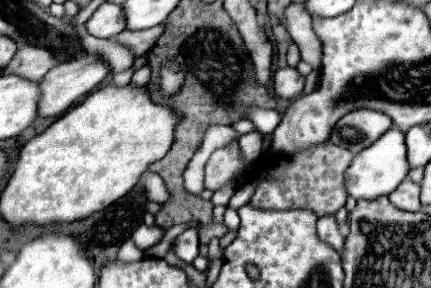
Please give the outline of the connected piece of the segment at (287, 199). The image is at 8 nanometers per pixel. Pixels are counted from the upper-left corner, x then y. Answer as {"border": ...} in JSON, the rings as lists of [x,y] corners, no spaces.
{"border":[[[333,142],[317,144],[313,148],[299,150],[283,158],[283,164],[271,168],[271,174],[257,182],[257,188],[249,200],[253,208],[263,210],[311,210],[317,216],[333,216],[343,208],[347,196],[343,188],[343,172],[351,164],[353,152],[335,146]]]}

